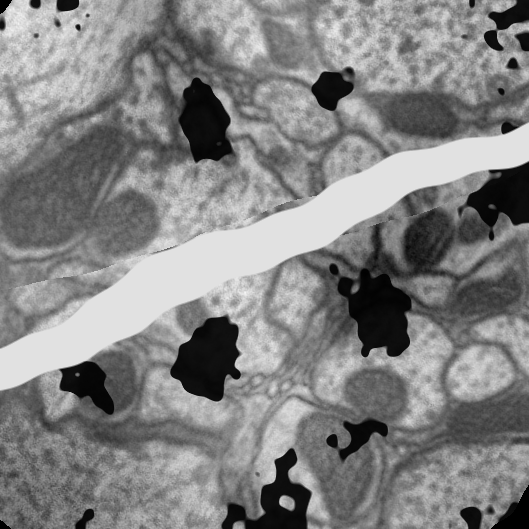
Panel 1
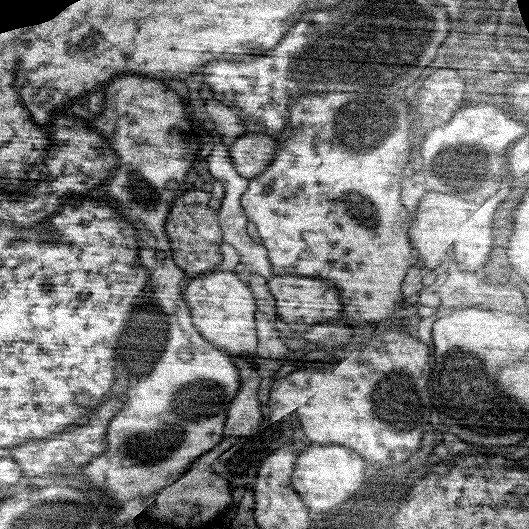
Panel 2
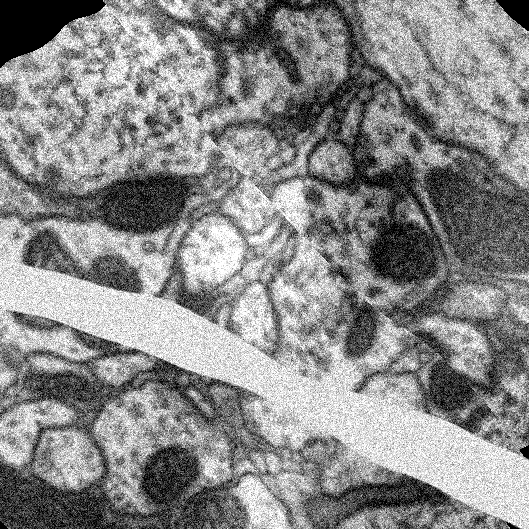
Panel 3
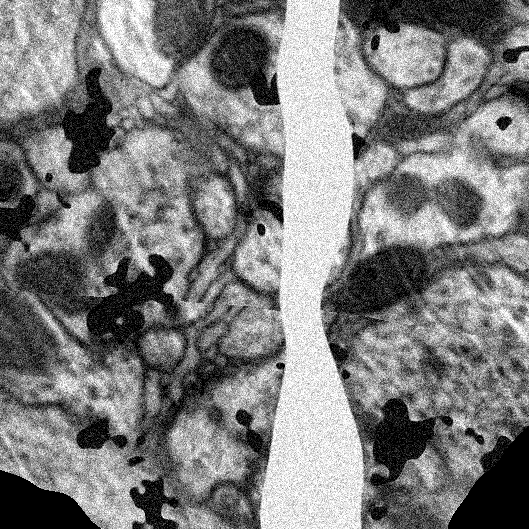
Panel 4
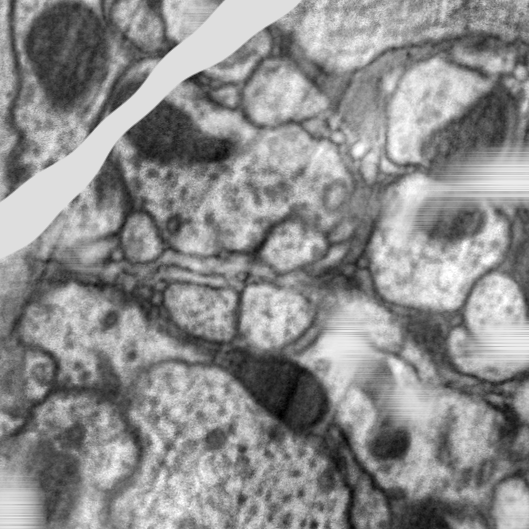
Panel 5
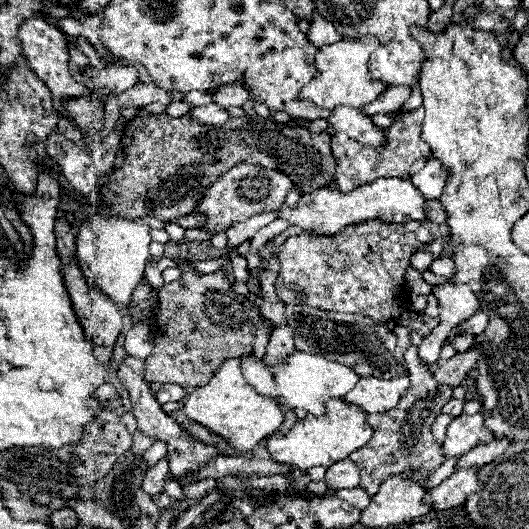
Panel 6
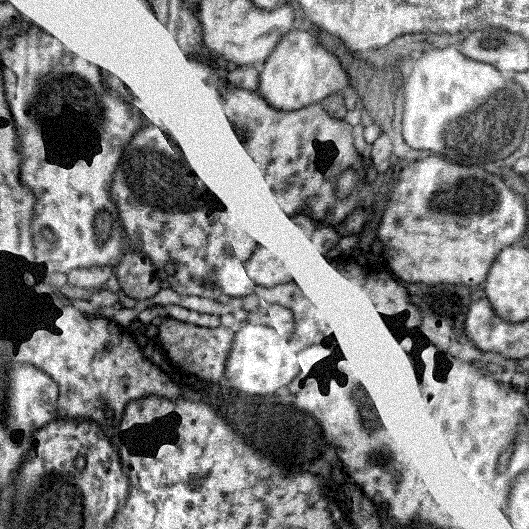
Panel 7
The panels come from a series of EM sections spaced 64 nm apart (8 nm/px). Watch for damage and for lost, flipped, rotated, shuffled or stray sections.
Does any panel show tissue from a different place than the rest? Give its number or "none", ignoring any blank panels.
6

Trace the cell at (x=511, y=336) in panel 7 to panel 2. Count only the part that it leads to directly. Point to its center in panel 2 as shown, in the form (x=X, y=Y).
(x=277, y=512)

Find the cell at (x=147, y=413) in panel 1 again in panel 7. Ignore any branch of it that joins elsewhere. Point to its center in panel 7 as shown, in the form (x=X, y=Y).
(x=298, y=74)

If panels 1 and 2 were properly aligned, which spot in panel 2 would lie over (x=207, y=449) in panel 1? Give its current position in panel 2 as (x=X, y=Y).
(x=512, y=262)

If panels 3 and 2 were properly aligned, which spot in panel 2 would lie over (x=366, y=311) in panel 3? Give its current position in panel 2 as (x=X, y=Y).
(x=343, y=192)

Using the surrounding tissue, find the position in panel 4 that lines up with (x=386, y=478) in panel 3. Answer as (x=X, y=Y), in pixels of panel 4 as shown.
(x=38, y=135)

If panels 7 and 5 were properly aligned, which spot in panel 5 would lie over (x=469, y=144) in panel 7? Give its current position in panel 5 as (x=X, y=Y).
(x=454, y=158)

